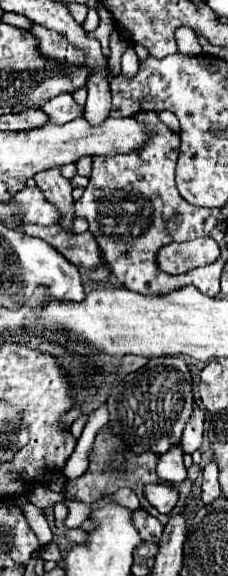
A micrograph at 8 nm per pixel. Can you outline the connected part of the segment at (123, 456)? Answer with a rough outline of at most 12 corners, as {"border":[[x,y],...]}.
{"border":[[111,424],[97,432],[83,476],[67,480],[65,500],[95,502],[131,488],[151,516],[141,496],[159,482],[159,454],[135,454]]}

